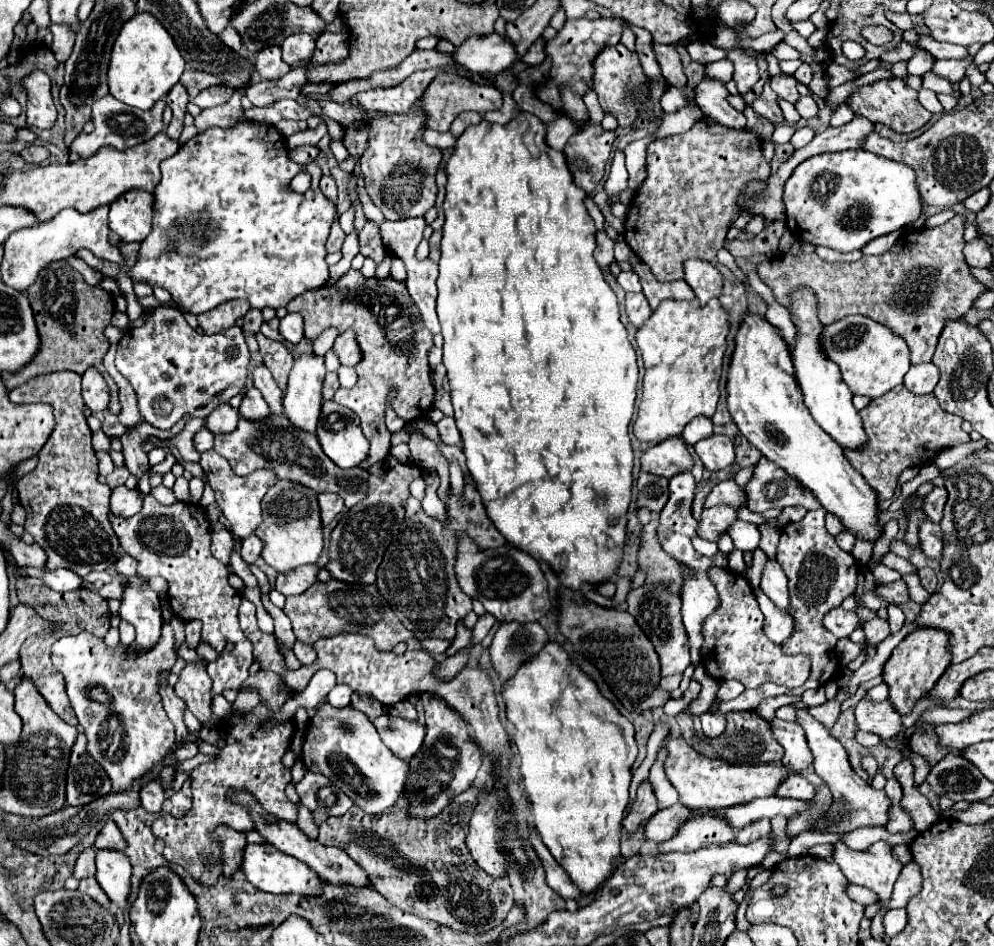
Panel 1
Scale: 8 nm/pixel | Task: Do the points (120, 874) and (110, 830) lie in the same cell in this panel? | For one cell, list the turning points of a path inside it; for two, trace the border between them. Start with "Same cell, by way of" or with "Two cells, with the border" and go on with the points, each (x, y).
Two cells, with the border (95, 850), (113, 849), (124, 852)

